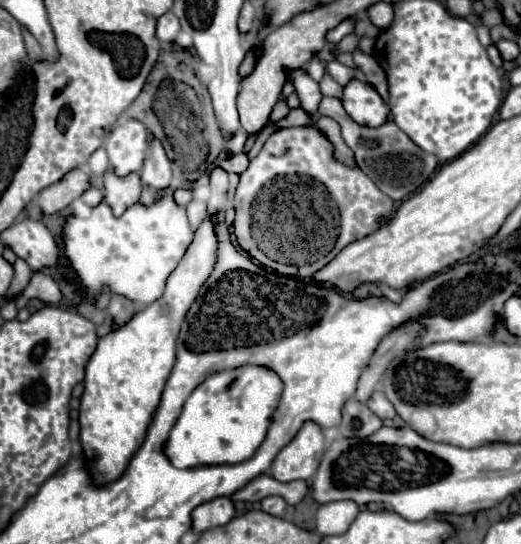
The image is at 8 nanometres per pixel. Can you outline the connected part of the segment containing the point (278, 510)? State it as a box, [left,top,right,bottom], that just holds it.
[262,497,286,517]

